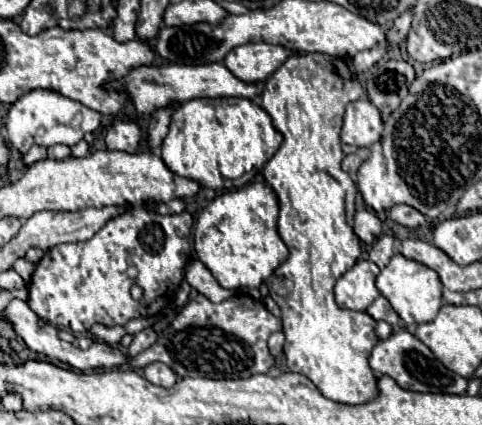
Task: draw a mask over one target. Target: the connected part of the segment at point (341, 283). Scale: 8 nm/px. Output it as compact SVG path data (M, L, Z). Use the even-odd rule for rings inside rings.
M357 261L335 285L335 301L339 307L365 311L379 297L379 289L375 287L377 275L379 267L373 261Z

